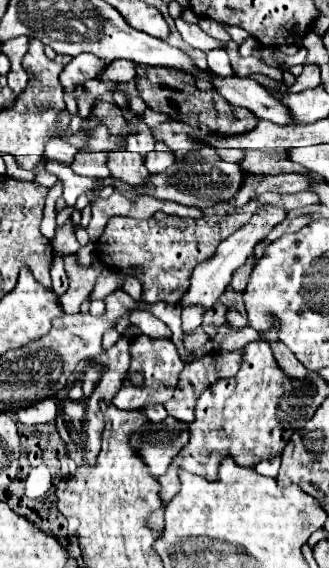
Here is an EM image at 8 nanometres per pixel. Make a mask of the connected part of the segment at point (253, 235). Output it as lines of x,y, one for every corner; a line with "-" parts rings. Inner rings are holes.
270,204
260,206
260,210
256,210
256,214
250,218
248,224
244,224
240,230
236,230
236,234
232,234
230,238
226,238
226,240
218,246
218,250
216,250
218,254
216,254
214,258
210,258
210,260
206,260
206,262
202,262
200,266
196,266
196,270
194,270
194,274
192,274
192,278
190,278
190,290
182,296
180,306
200,304
200,306
204,306
206,310
210,310
210,308
214,306
214,302
222,296
222,292
226,290
226,286
230,284
230,278
232,278
234,270
236,270
238,266
242,266
242,264
248,260
248,256
254,254
254,246
260,244
260,242
268,236
268,232
270,232
276,224
280,224
280,222
286,218
286,214
288,214
288,212
286,212
284,208
276,208
276,206
270,206

